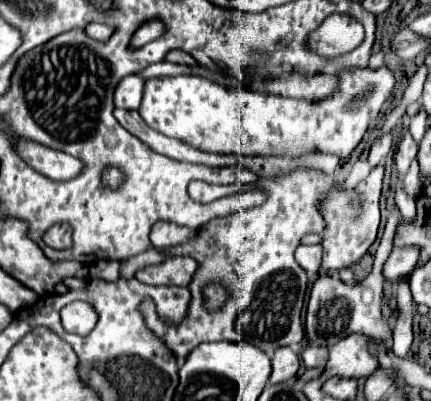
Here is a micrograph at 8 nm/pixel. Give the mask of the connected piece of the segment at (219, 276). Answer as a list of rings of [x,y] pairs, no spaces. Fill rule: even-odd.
[[[294,168],[276,178],[258,178],[250,188],[264,188],[268,192],[266,204],[240,214],[214,218],[196,228],[192,242],[160,249],[168,257],[190,256],[200,262],[200,270],[190,284],[192,300],[188,312],[178,324],[164,322],[152,300],[144,300],[140,306],[148,328],[162,338],[178,358],[186,358],[190,350],[202,342],[252,342],[266,354],[272,354],[276,348],[300,344],[304,338],[300,310],[308,278],[294,260],[294,250],[300,246],[302,236],[320,234],[324,230],[320,202],[332,190],[332,182],[320,170]],[[208,284],[222,284],[230,290],[230,298],[218,310],[204,306],[204,288]]]

